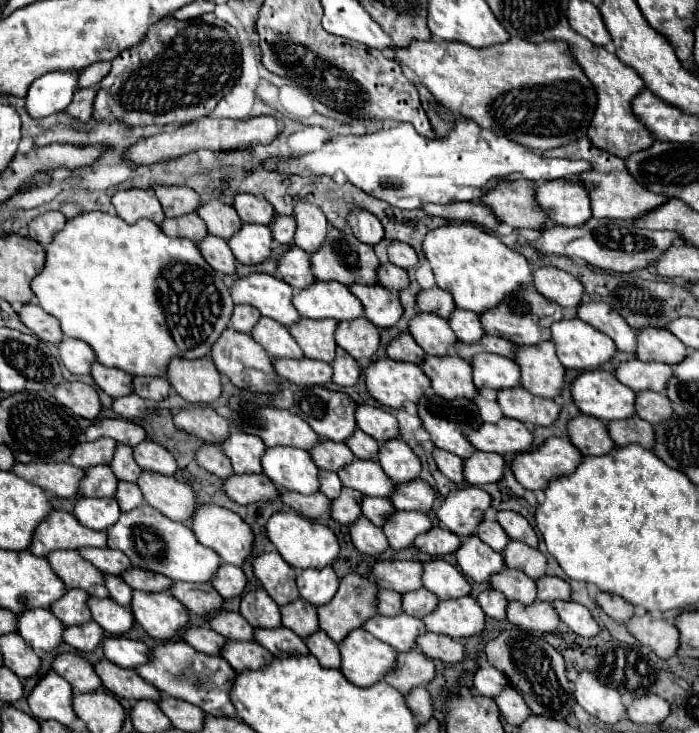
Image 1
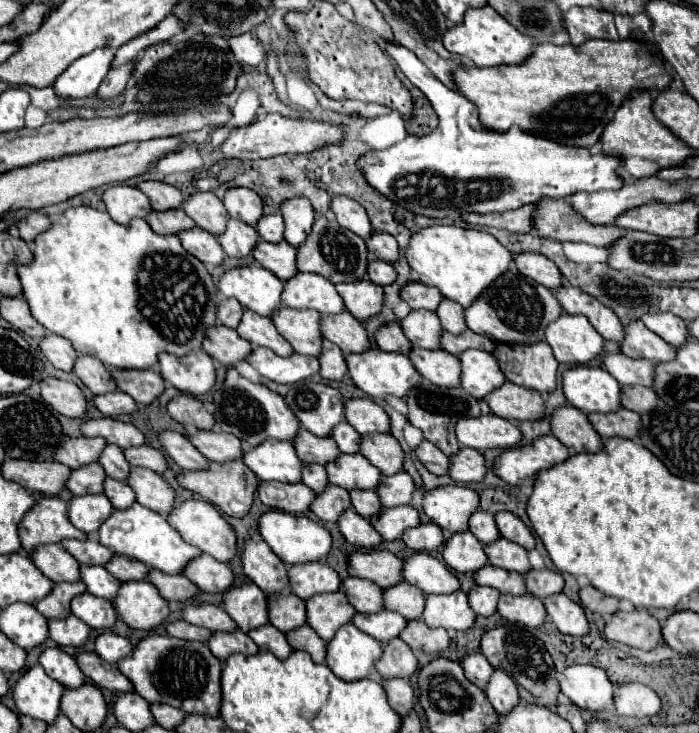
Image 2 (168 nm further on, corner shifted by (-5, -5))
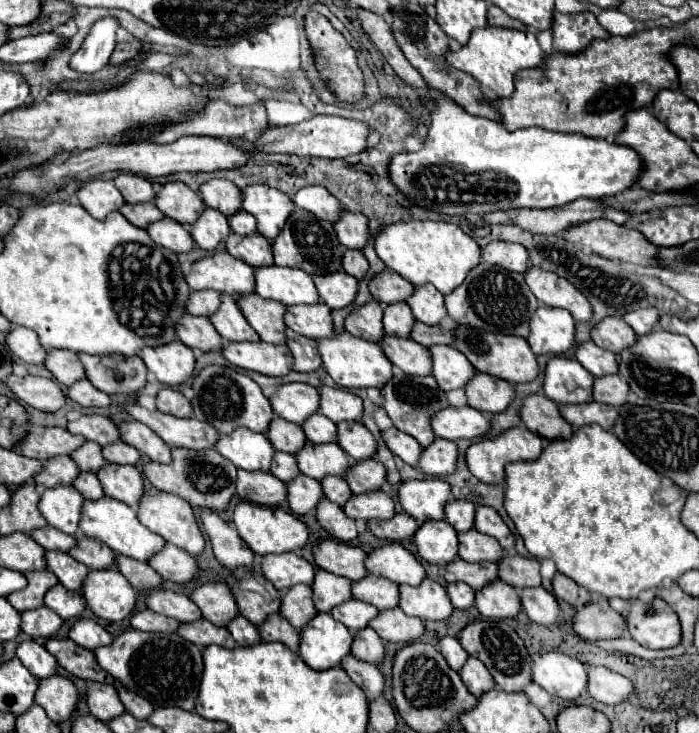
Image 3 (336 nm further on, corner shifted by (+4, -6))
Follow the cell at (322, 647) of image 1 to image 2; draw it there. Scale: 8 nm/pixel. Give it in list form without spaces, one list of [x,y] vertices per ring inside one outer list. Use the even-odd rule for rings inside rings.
[[[300,626],[296,630],[290,630],[286,634],[286,640],[288,644],[294,648],[294,650],[306,650],[314,662],[322,664],[324,658],[326,658],[326,642],[308,626]]]

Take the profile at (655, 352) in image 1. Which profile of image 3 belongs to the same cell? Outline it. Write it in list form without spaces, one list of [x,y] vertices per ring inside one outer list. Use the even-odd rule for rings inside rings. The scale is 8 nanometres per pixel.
[[[607,317],[607,319],[599,321],[593,327],[591,337],[593,337],[595,345],[599,345],[611,353],[625,351],[627,347],[633,347],[637,343],[635,331],[621,317]]]

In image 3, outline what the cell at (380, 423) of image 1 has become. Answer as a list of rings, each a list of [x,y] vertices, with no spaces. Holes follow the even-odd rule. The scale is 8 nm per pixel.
[[[321,387],[319,393],[321,393],[319,413],[329,417],[333,423],[363,419],[361,397],[345,391],[345,389],[333,389],[333,387]]]

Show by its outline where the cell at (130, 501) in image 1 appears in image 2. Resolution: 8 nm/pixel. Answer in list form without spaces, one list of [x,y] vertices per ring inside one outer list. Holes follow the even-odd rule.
[[[104,478],[104,494],[116,508],[128,508],[132,502],[136,502],[136,496],[132,494],[132,488],[126,482]]]

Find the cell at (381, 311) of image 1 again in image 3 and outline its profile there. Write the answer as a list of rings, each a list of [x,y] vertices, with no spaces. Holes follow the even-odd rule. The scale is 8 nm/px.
[[[343,271],[313,277],[313,281],[317,285],[321,299],[329,305],[329,309],[343,309],[343,307],[351,305],[357,297],[359,281]]]

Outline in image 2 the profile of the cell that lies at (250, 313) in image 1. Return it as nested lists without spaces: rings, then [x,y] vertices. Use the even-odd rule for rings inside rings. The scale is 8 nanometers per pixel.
[[[224,298],[218,302],[216,308],[216,318],[218,322],[222,322],[228,328],[234,328],[240,322],[240,314],[244,312],[244,306],[240,306],[240,302],[236,302],[234,298]]]

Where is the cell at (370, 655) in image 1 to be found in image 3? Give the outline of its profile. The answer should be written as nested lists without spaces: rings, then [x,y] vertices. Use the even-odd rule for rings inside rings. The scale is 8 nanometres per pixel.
[[[317,613],[311,623],[301,629],[301,659],[315,671],[325,671],[341,665],[341,659],[351,655],[353,635],[335,621],[329,613]]]

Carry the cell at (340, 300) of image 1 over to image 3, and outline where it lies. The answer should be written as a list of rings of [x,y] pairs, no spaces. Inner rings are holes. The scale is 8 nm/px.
[[[259,267],[255,269],[257,295],[279,301],[283,305],[315,305],[319,293],[315,291],[313,277],[303,269],[291,267]]]

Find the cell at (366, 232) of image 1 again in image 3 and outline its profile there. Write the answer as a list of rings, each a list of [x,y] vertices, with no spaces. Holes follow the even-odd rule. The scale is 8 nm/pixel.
[[[319,185],[303,187],[301,191],[297,191],[297,195],[293,197],[293,203],[311,211],[315,217],[331,223],[335,223],[343,211],[343,205],[339,203],[339,199]]]

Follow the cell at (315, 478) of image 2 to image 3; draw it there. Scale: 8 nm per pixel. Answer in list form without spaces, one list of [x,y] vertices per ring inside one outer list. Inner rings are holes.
[[[277,451],[277,453],[275,453],[275,461],[273,461],[273,465],[271,465],[271,473],[273,473],[277,479],[281,479],[281,481],[287,483],[289,479],[295,479],[301,471],[299,471],[299,467],[297,467],[297,463],[295,463],[295,455]]]

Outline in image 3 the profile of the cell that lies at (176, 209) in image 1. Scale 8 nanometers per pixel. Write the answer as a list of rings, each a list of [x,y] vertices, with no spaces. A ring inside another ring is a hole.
[[[123,173],[115,179],[115,187],[121,191],[127,203],[149,203],[155,199],[155,189],[149,179]]]

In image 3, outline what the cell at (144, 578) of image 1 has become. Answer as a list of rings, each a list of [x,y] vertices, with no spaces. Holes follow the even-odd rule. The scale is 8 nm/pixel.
[[[79,537],[77,541],[79,541],[77,547],[69,553],[73,559],[87,565],[91,571],[115,567],[115,557],[117,555],[105,543],[99,543],[95,539],[87,539],[87,537]]]

